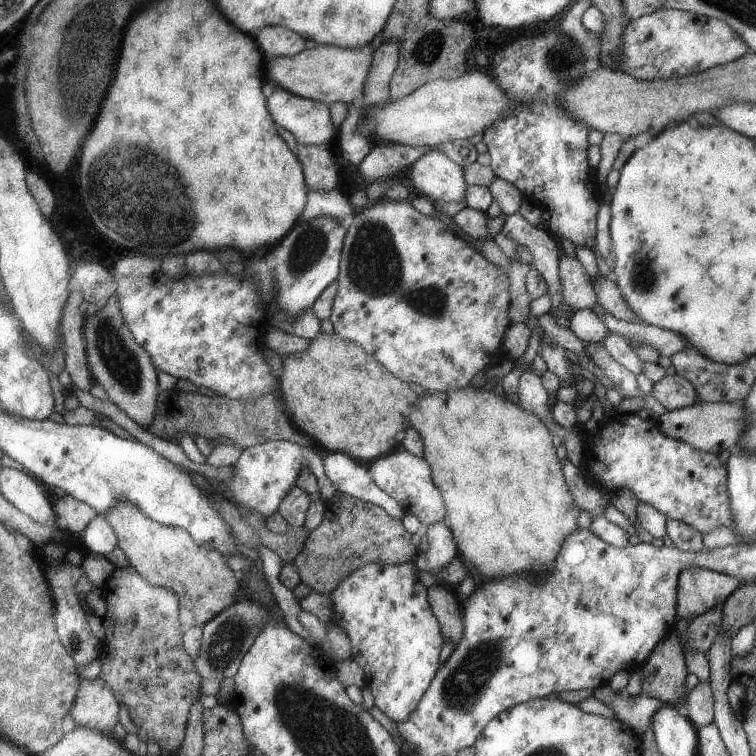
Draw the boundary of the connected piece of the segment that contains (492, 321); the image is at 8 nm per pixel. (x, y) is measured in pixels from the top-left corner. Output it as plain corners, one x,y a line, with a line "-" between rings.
386,198
374,201
368,208
356,210
352,218
347,223
348,230
345,234
344,250
341,252
341,272
336,280
337,294
330,314
330,320
334,324
334,330
342,338
362,344
366,352
372,356
378,356
394,376
400,380
406,380
408,384
418,384
426,388
428,392
450,392
458,388
466,388
470,380
484,368
488,368
494,362
494,356
502,350
502,340
504,334
510,326
510,290
508,290
508,276
498,270
494,264
488,262
482,253
478,252
457,232
448,228
442,220
430,218
422,212
418,212
411,204
406,201
394,201

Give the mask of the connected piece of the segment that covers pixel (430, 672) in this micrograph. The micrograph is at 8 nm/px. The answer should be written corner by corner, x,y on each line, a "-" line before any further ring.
413,561
397,565
366,564
346,576
329,594
332,618
326,624
337,626
348,636
352,650
350,659
364,670
364,684
372,690
376,708
394,722
408,720
408,716
412,715
423,698
440,668
440,650
445,640
441,622
432,606
428,606
426,588
423,582
416,578
414,565

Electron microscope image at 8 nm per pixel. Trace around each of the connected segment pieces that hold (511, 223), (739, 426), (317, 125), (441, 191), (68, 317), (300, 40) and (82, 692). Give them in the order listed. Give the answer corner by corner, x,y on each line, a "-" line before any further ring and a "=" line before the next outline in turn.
514,213
512,215
506,216
506,222
504,222
504,228
502,228
502,234
510,236
516,244
522,244
530,250
532,254
532,263
534,268
542,275
542,278
546,281
548,287
548,295
552,301
552,305
549,313
556,320
556,324
566,328
568,330
570,326
570,316
572,316
572,311
568,306
566,306
566,300
562,298
562,284
560,276
560,245
559,241
553,236
549,236
544,230
541,230
537,226
530,224
520,213
=
744,399
724,403
696,403
660,415
658,424
661,432
670,438
682,441
700,452
722,454
724,450
737,444
738,438
746,430
=
269,82
269,85
267,100
270,102
270,112
274,112
274,124
286,131
295,144
326,146
326,142
334,136
334,124
330,120
326,103
296,96
276,82
=
437,147
428,148
406,174
418,194
433,202
462,202
466,196
463,167
=
75,289
68,306
65,308
65,316
62,318
61,332
64,338
64,370
72,378
72,387
80,388
88,392
94,385
94,378
87,362
86,342
84,338
84,319
86,314
80,312
84,296
=
280,25
263,28
254,34
254,40
262,46
262,52
274,57
296,56
310,45
305,37
=
81,677
78,682
77,700
74,700
74,707
71,712
72,718
77,726
86,726
100,730
102,734
110,734
118,724
118,702
110,686
101,678
93,680

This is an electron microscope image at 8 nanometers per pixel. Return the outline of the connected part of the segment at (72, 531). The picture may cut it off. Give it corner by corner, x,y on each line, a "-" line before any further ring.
69,494
58,498
53,506
58,516
57,525
72,536
84,532
92,519
98,516
97,510
92,505
76,500

